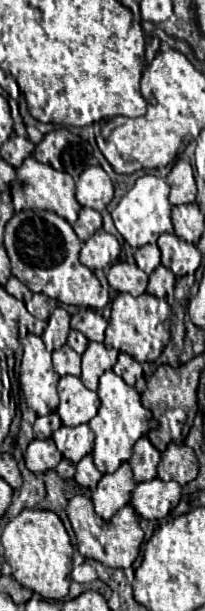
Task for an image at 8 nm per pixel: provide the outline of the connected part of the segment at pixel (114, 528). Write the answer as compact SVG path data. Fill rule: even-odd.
M78 494L78 496L74 496L68 502L66 514L68 514L70 524L72 524L72 530L76 534L78 552L84 558L92 558L92 560L98 560L104 566L122 568L124 570L124 568L130 568L132 562L136 560L136 556L140 554L140 544L144 540L144 532L142 532L142 528L138 524L138 514L134 512L134 508L130 504L126 504L124 508L120 508L112 516L112 520L106 522L100 516L96 516L94 506L92 506L92 500Z

